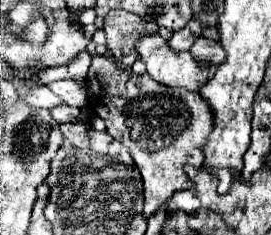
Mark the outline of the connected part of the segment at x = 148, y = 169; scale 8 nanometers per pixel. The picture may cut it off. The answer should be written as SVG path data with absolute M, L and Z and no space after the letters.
M93 55L85 85L89 91L87 103L91 103L97 117L105 121L107 133L113 139L121 139L121 143L129 149L143 177L143 215L151 217L155 209L163 205L175 191L191 187L191 179L185 173L185 165L203 165L203 143L207 141L215 125L213 111L199 93L159 85L147 73L135 75L131 69L123 69L115 65L113 59L101 55Z

